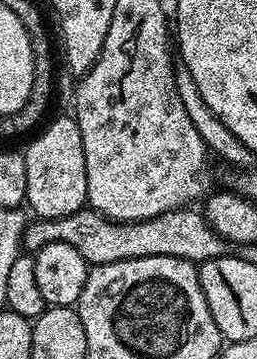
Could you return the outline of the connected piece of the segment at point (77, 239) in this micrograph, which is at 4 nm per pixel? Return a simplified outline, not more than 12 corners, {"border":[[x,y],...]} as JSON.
{"border":[[196,207],[112,221],[29,220],[23,248],[70,243],[89,266],[230,253]]}

